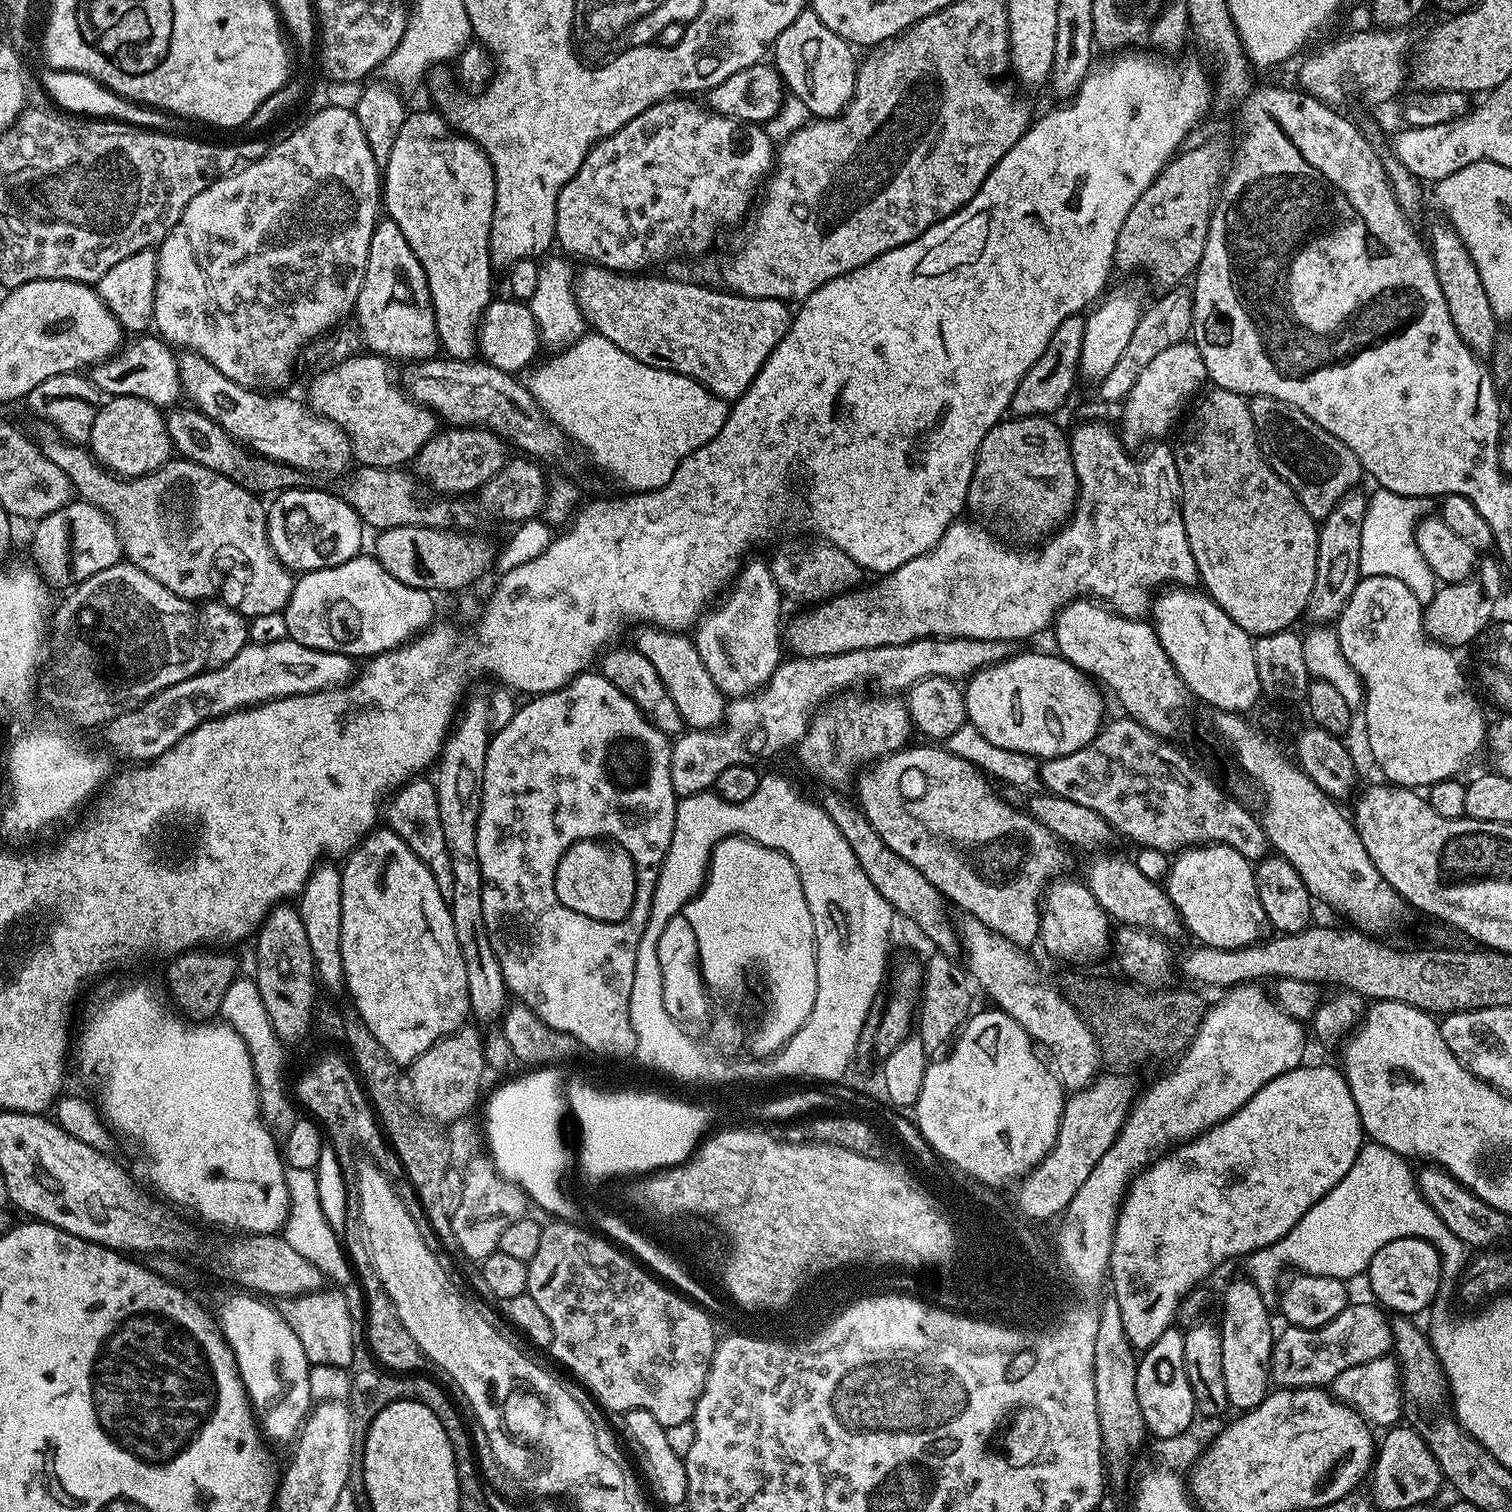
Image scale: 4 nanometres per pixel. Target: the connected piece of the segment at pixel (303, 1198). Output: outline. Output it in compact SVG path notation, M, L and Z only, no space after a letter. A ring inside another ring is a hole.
M288 1168L287 1171L283 1173L282 1179L286 1182L286 1186L288 1187L288 1217L286 1218L286 1222L284 1223L283 1229L282 1229L282 1235L284 1237L284 1240L286 1242L290 1242L291 1248L294 1249L294 1251L297 1254L302 1254L302 1258L306 1258L306 1262L314 1262L314 1266L318 1266L318 1270L322 1270L322 1274L332 1283L332 1280L334 1283L333 1285L336 1286L342 1286L338 1284L348 1284L352 1280L352 1268L350 1265L348 1265L348 1260L346 1257L344 1257L344 1252L342 1249L340 1249L340 1241L341 1237L337 1235L334 1230L331 1229L330 1224L328 1224L326 1220L326 1216L324 1216L322 1212L322 1205L319 1202L318 1198L318 1182L316 1181L316 1173L313 1170L294 1170L293 1168Z

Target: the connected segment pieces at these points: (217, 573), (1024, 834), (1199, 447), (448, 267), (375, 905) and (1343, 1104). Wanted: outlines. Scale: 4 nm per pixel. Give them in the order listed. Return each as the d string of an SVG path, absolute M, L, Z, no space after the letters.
M37 423L30 435L36 444L70 478L75 495L108 515L108 520L120 539L127 563L146 570L154 582L162 582L166 590L184 600L203 602L220 600L237 608L246 617L283 612L290 602L294 573L274 554L268 541L268 510L263 500L251 488L221 472L196 464L193 460L173 458L144 476L118 478L115 472L103 468L87 447L64 439L51 424Z
M905 746L899 752L891 752L888 756L875 761L871 766L865 767L855 777L854 785L856 784L857 796L855 799L858 801L860 811L864 813L870 826L874 826L878 838L882 838L882 842L886 842L886 846L890 846L890 850L894 850L894 854L898 854L898 858L906 858L906 862L910 862L910 866L914 866L914 870L922 870L922 874L926 874L928 881L940 891L940 895L944 897L945 901L952 903L953 900L960 907L961 913L978 918L978 922L982 922L999 936L1006 937L1011 944L1029 946L1028 944L1033 943L1035 945L1040 935L1040 905L1044 890L1048 887L1050 878L1059 873L1056 871L1060 868L1061 841L1048 832L1046 826L1042 826L1042 822L1029 816L1027 811L1020 809L1019 812L1010 801L1003 800L992 789L993 781L980 769L974 767L970 762L966 762L966 758L958 758L944 746L912 747Z
M1212 386L1195 401L1195 404L1196 409L1193 410L1192 408L1183 421L1183 424L1185 423L1184 429L1180 432L1180 441L1174 444L1174 455L1178 478L1180 479L1180 509L1182 510L1182 518L1184 519L1186 534L1190 542L1190 554L1194 554L1199 583L1201 585L1204 583L1202 585L1203 591L1211 596L1212 601L1221 610L1226 614L1230 614L1230 618L1234 618L1234 622L1238 622L1238 626L1242 626L1242 630L1246 630L1249 636L1257 638L1289 630L1293 627L1292 623L1299 616L1303 617L1305 615L1308 603L1312 597L1312 591L1314 590L1316 559L1318 558L1318 538L1320 537L1317 521L1313 520L1310 514L1306 514L1306 510L1302 506L1302 502L1298 502L1294 490L1290 490L1290 486L1286 486L1286 482L1282 478L1278 478L1278 474L1269 466L1268 461L1261 454L1260 447L1256 444L1254 418L1250 414L1250 406L1245 397L1234 394L1230 390L1222 390Z
M439 111L416 112L405 115L402 122L402 130L398 130L398 138L394 138L394 146L390 150L390 158L382 165L382 208L387 219L398 222L398 230L406 234L406 242L410 242L410 250L418 258L422 270L426 274L428 293L432 296L432 310L436 333L440 339L439 347L444 348L449 357L453 360L470 360L477 355L478 345L476 343L476 329L480 322L480 316L486 310L486 306L494 299L492 292L492 253L488 250L488 235L492 229L492 215L494 214L494 198L496 197L496 179L492 170L492 164L488 160L483 148L479 148L468 136L461 136Z
M384 826L373 830L348 853L340 868L342 878L342 966L344 967L344 982L347 995L352 995L354 1011L360 1016L360 1021L367 1026L370 1034L378 1038L378 1042L386 1050L390 1059L397 1065L408 1066L422 1055L427 1048L434 1046L444 1036L457 1032L469 1019L468 991L466 990L466 962L462 962L462 950L458 950L458 937L454 934L454 918L450 918L448 901L438 890L438 882L434 882L434 874L422 861L394 834L392 829Z
M1316 1064L1313 1068L1308 1067L1295 1068L1282 1073L1281 1076L1274 1077L1270 1082L1266 1082L1266 1086L1262 1086L1262 1090L1258 1090L1258 1094L1254 1094L1230 1118L1226 1118L1221 1124L1214 1125L1207 1132L1202 1132L1199 1136L1173 1147L1161 1158L1153 1159L1148 1167L1143 1169L1129 1184L1128 1191L1124 1193L1124 1202L1120 1205L1120 1213L1116 1216L1116 1226L1120 1230L1132 1228L1132 1268L1130 1265L1124 1264L1117 1270L1114 1295L1118 1302L1118 1310L1122 1310L1122 1326L1126 1330L1133 1349L1143 1350L1154 1346L1154 1342L1158 1342L1158 1338L1162 1338L1164 1331L1173 1327L1184 1297L1193 1288L1203 1285L1204 1279L1219 1264L1226 1263L1231 1256L1247 1258L1252 1253L1278 1242L1278 1238L1282 1238L1290 1230L1294 1230L1294 1226L1304 1217L1306 1210L1313 1208L1326 1193L1334 1190L1334 1186L1338 1186L1338 1182L1342 1182L1342 1178L1346 1178L1346 1170L1350 1170L1350 1166L1354 1166L1354 1158L1358 1158L1361 1148L1366 1143L1366 1137L1358 1114L1358 1106L1354 1106L1354 1098L1350 1094L1344 1073L1339 1067L1327 1068L1324 1064Z

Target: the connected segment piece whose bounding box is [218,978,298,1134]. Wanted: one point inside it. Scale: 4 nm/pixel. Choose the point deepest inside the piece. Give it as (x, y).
(242, 1008)

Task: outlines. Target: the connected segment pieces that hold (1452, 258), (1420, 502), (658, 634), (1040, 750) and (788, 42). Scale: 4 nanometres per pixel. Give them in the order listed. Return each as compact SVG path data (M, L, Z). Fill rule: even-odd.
M1447 222L1436 224L1426 236L1426 244L1430 249L1434 274L1438 274L1438 286L1442 286L1442 298L1446 298L1446 310L1450 310L1451 322L1473 353L1481 358L1491 355L1493 344L1500 333L1500 324L1493 314L1486 290L1482 287L1482 280L1477 267L1470 258L1469 251L1452 225Z
M1380 488L1368 496L1368 509L1362 522L1360 575L1385 576L1406 582L1422 606L1434 598L1438 581L1415 542L1416 525L1429 515L1429 501L1423 496L1403 496Z
M640 626L635 629L634 647L650 660L650 666L658 672L662 686L674 698L678 714L689 729L715 728L723 721L726 697L714 686L714 678L702 666L702 658L696 649L696 641L684 632L669 632L667 628Z
M1024 652L1021 656L1013 654L1001 664L991 664L989 668L967 677L962 688L968 711L967 723L973 724L986 742L1046 761L1082 750L1100 733L1106 720L1101 689L1063 656L1051 655L1047 656L1044 652Z
M805 10L778 34L770 56L787 91L800 98L813 117L827 118L840 115L854 94L858 60L852 57L852 52L853 45L834 34L815 12Z

